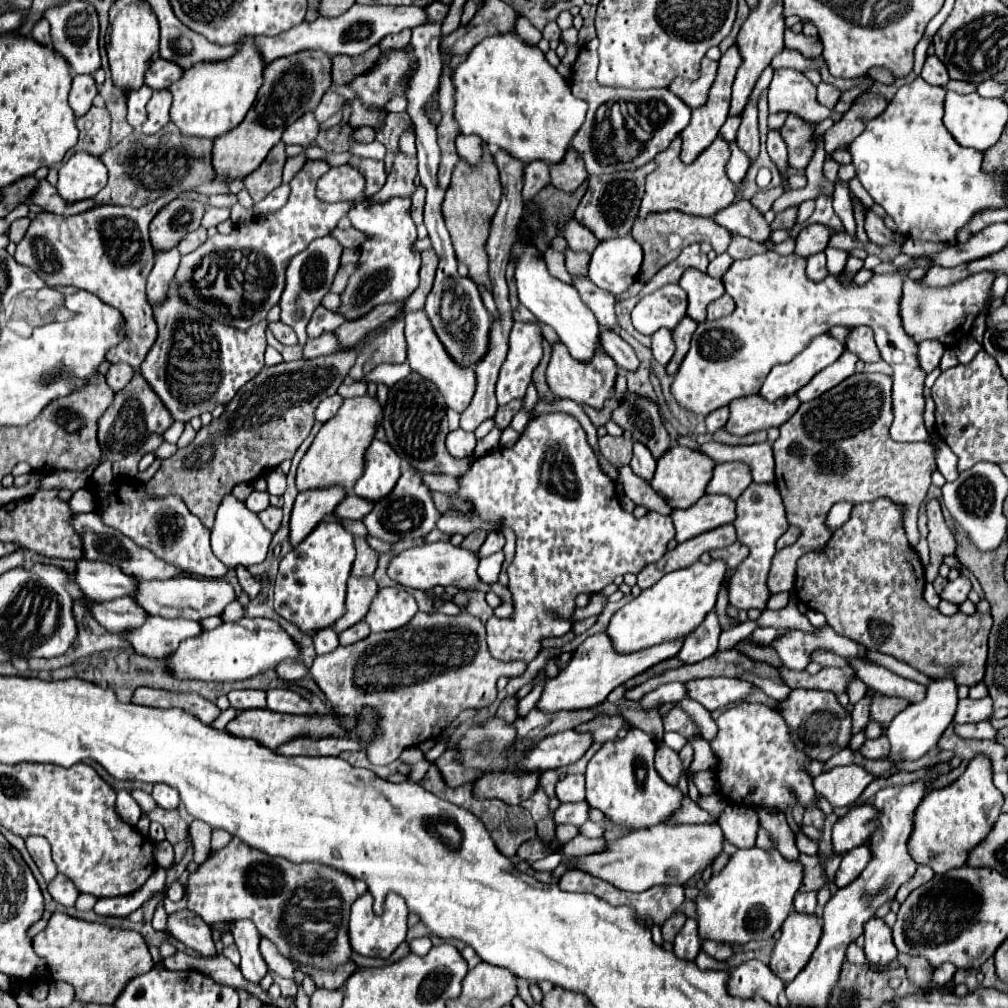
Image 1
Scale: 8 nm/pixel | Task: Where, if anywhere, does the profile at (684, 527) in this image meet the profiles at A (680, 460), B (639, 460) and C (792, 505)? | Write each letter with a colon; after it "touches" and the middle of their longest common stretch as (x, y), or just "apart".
A: touches (690, 505)
B: apart
C: apart

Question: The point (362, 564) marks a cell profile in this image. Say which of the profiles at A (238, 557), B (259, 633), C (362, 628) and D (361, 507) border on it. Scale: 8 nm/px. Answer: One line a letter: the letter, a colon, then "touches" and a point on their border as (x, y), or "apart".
A: apart
B: apart
C: apart
D: apart

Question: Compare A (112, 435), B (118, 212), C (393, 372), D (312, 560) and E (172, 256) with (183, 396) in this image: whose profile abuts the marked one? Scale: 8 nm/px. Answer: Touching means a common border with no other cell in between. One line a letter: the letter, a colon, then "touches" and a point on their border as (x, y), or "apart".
A: touches (157, 395)
B: touches (155, 340)
C: apart
D: apart
E: touches (166, 297)

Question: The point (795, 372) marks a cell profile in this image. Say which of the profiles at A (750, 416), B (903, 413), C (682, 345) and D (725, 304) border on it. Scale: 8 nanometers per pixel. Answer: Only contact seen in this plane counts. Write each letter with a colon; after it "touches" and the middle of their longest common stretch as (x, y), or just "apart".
A: touches (776, 399)
B: touches (791, 360)
C: apart
D: apart

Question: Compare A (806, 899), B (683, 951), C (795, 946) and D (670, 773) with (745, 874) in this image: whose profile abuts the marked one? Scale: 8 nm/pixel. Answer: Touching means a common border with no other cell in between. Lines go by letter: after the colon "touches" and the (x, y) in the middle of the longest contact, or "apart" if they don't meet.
A: touches (793, 899)
B: touches (697, 930)
C: touches (785, 919)
D: apart

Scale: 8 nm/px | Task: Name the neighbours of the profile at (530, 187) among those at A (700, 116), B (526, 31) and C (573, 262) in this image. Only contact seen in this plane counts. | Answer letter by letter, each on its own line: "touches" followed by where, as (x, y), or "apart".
A: apart
B: apart
C: apart

